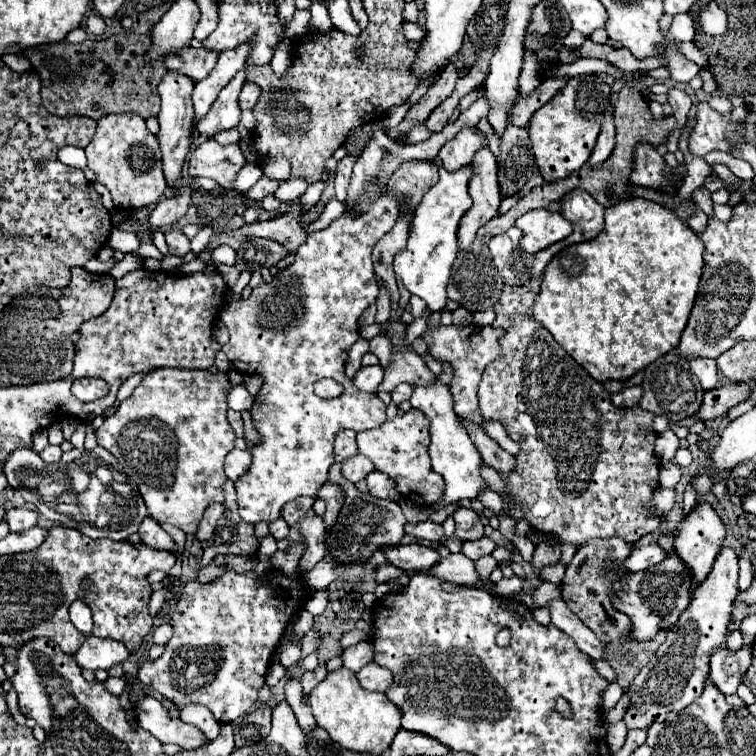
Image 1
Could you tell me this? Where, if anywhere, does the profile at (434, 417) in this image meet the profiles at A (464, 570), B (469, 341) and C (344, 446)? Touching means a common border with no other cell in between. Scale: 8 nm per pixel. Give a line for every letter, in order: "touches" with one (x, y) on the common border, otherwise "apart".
A: apart
B: touches (453, 402)
C: apart

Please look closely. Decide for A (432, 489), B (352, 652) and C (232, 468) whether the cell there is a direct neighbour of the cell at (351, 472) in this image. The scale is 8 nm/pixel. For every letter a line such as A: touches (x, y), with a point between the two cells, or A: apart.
A: touches (369, 458)
B: apart
C: apart

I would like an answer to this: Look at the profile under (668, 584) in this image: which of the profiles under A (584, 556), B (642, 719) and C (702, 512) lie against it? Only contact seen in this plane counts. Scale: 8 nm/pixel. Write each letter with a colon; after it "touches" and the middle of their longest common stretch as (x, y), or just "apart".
A: touches (616, 608)
B: touches (683, 611)
C: touches (682, 561)

